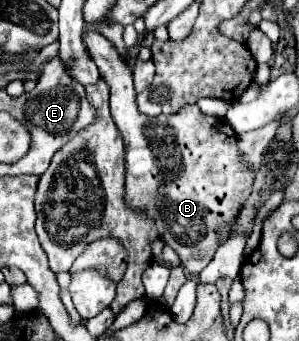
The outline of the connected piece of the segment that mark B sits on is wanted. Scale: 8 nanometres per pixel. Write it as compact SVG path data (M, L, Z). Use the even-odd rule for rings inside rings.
M91 30L83 32L83 42L89 56L95 60L101 76L111 86L111 116L119 132L123 134L125 152L127 152L125 154L125 168L127 168L125 200L133 210L139 210L139 212L145 210L155 220L161 240L167 242L179 254L181 266L187 270L187 274L197 276L213 260L217 248L221 246L219 226L225 224L233 228L245 200L251 194L253 172L241 162L235 132L223 118L201 114L201 110L195 104L185 106L177 114L157 116L157 118L149 118L137 112L131 68L125 66L125 62L119 58L113 44L107 42L107 38L101 36L99 32L91 32Z

